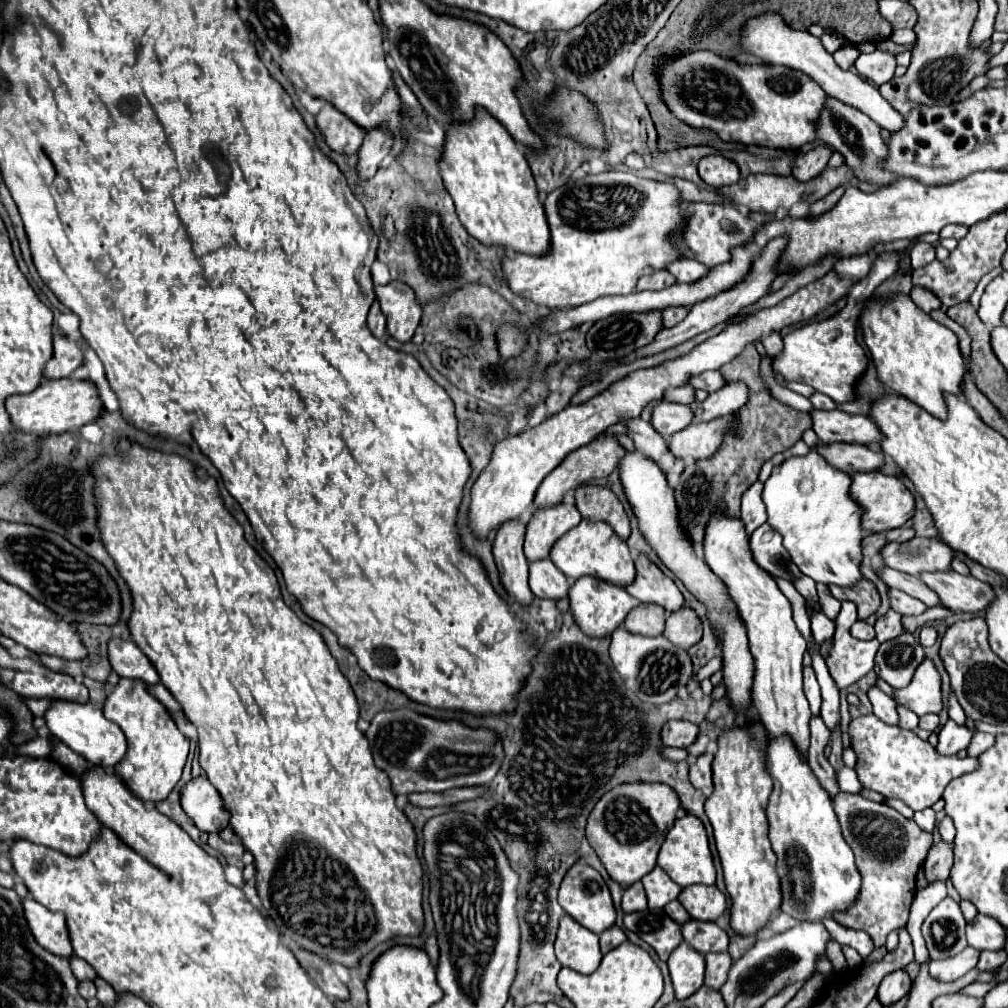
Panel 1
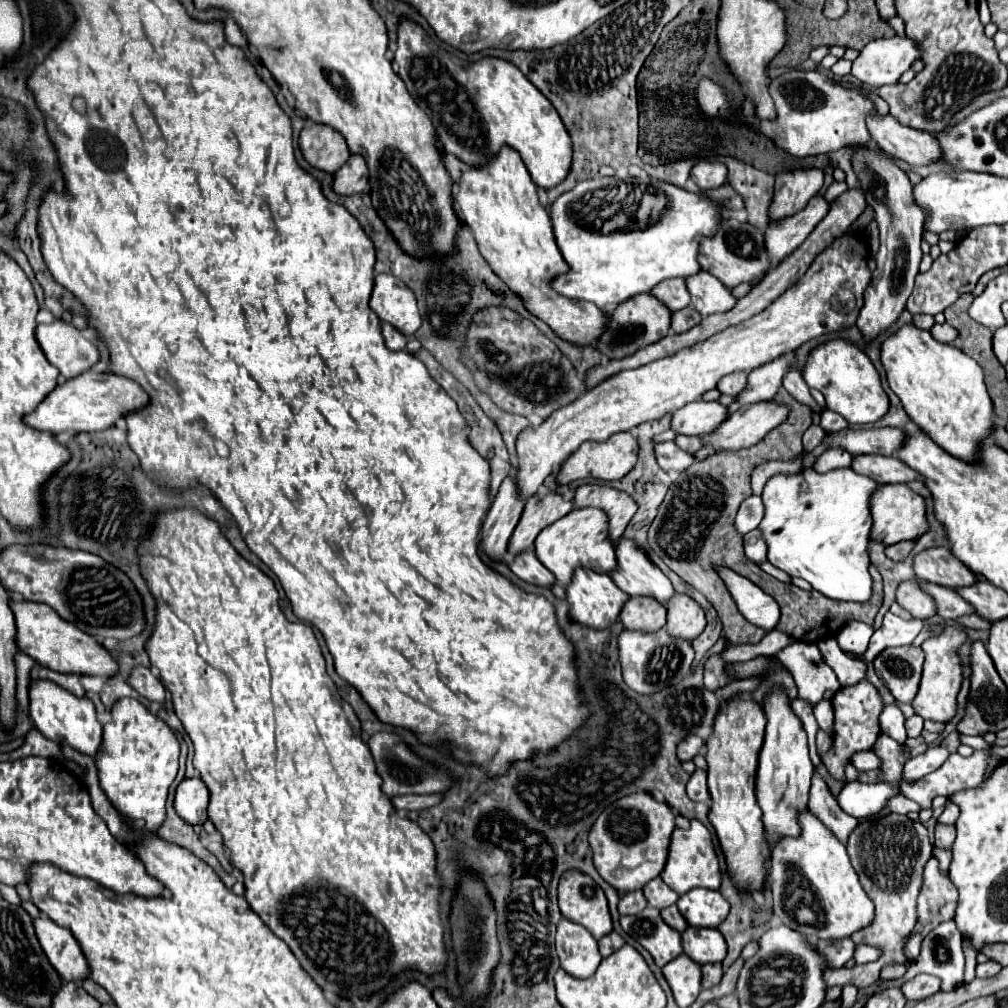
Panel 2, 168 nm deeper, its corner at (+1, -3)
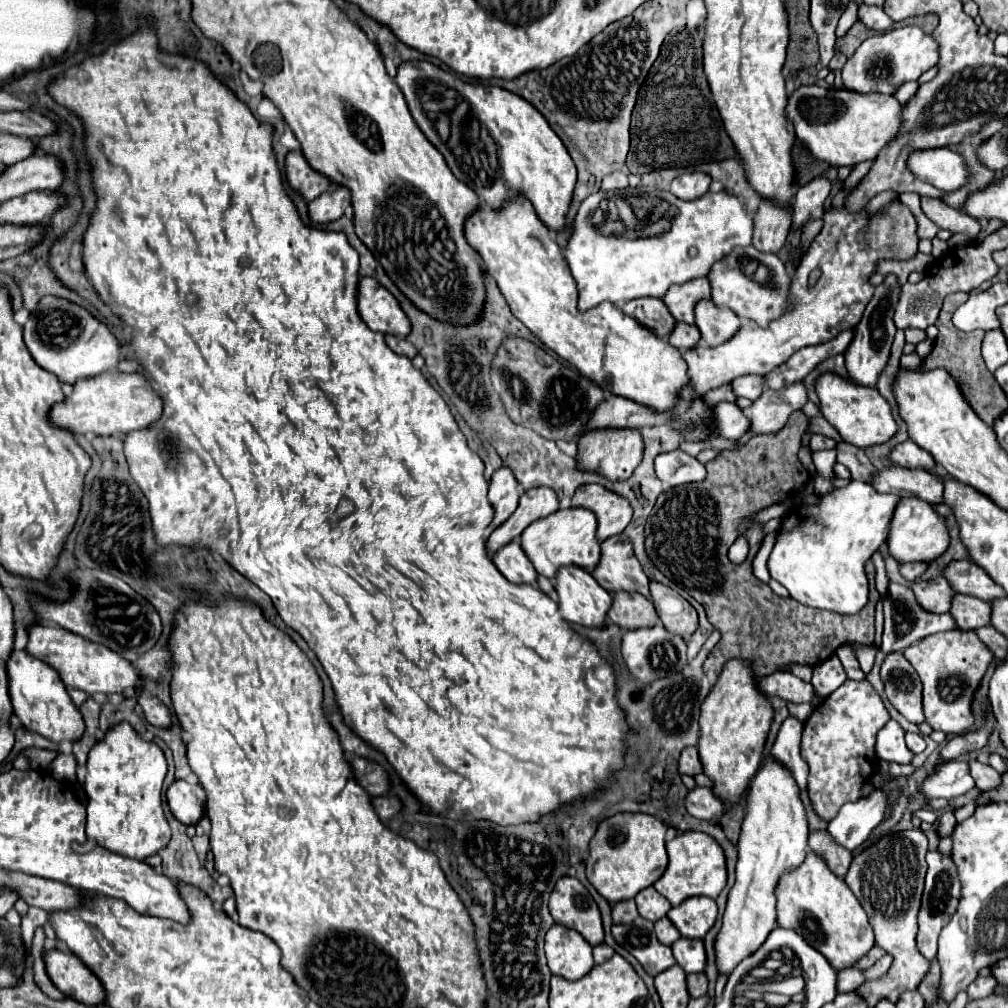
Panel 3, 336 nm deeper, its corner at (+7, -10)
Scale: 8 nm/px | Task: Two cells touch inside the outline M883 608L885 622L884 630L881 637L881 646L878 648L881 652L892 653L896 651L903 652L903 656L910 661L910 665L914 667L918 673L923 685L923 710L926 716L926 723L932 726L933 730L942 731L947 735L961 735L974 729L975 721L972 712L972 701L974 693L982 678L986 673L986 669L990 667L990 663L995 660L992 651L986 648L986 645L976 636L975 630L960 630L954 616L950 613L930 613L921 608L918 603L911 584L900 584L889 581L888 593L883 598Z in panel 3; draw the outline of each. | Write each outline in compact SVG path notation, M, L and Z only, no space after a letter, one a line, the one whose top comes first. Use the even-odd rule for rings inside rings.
M889 581L888 593L886 598L883 598L883 608L885 622L883 624L884 630L881 637L881 646L878 648L881 652L892 653L896 651L903 652L904 649L915 645L918 641L935 635L936 633L952 631L959 629L954 616L950 613L930 613L921 608L918 603L911 584L900 584Z
M952 630L929 635L903 650L923 685L923 710L926 723L947 735L961 735L974 729L972 712L974 693L986 669L995 660L992 651L976 636L975 630Z

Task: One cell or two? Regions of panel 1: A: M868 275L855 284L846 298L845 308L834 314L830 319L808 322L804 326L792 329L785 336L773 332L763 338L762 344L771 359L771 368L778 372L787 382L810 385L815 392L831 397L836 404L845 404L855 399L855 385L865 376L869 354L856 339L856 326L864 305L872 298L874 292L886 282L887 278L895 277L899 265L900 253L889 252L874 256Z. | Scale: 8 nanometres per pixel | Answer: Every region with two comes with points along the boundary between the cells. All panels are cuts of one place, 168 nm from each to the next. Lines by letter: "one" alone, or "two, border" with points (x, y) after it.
A: two, border (782, 336), (783, 350), (771, 359)

